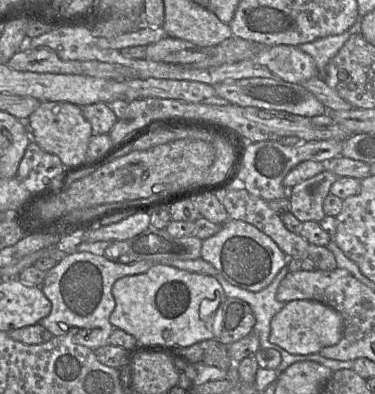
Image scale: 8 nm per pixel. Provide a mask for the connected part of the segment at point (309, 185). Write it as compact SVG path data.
M324 170L296 184L288 191L290 212L301 222L322 220L325 216L324 199L337 179L337 175Z

